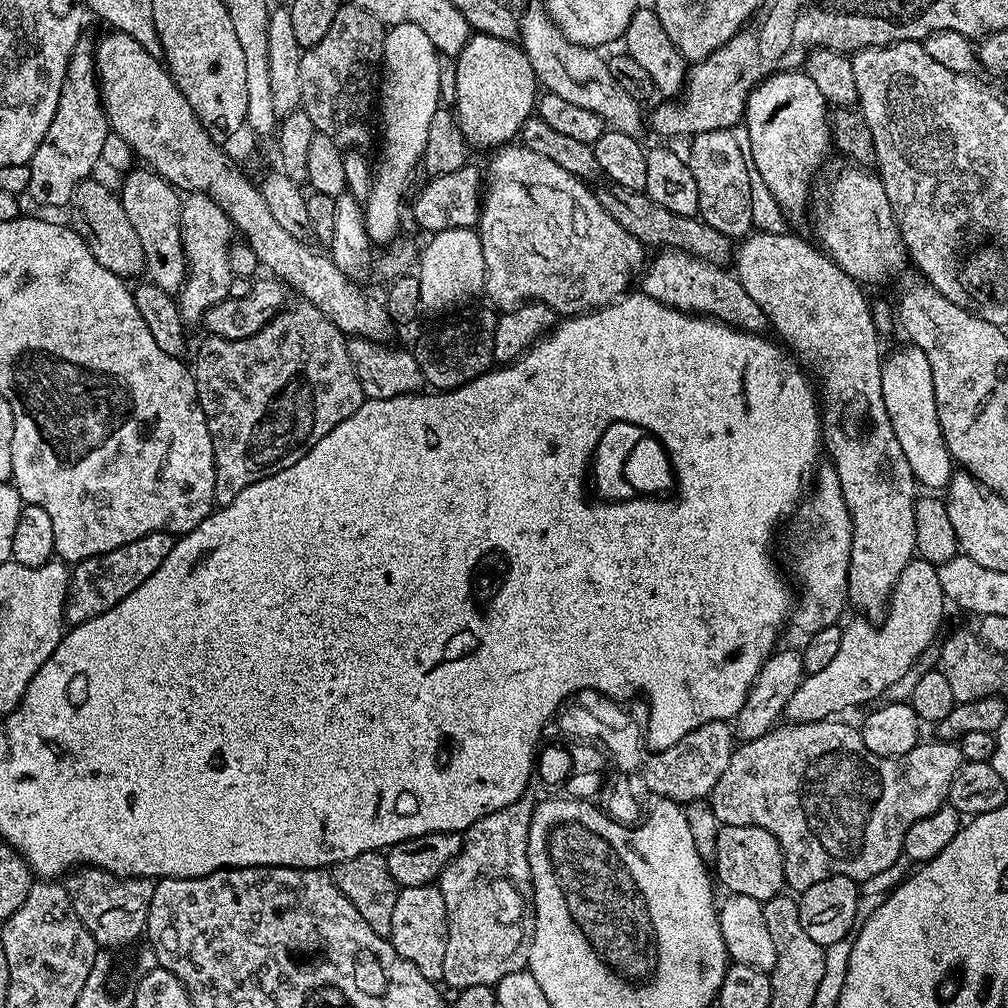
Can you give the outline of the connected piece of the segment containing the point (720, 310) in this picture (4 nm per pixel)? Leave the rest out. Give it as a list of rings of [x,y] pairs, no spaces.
[[[660,250],[653,256],[656,257],[652,265],[650,260],[643,269],[644,295],[679,312],[712,317],[734,328],[743,328],[746,332],[765,331],[764,311],[758,302],[754,302],[754,298],[750,298],[750,294],[746,294],[742,282],[727,267],[675,250]]]

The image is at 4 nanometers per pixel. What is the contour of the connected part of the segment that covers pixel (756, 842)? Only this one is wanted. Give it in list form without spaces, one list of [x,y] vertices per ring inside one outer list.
[[[723,825],[716,839],[714,863],[715,879],[719,883],[721,880],[731,894],[746,894],[746,898],[763,902],[785,891],[784,855],[778,846],[778,838],[774,838],[770,830],[758,826]]]

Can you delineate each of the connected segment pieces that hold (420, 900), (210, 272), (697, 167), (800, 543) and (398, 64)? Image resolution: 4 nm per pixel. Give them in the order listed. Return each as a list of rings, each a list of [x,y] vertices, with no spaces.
[[[436,884],[426,886],[410,886],[400,888],[398,902],[394,902],[394,915],[390,921],[390,934],[394,950],[406,958],[406,962],[414,962],[418,971],[434,982],[444,979],[446,966],[446,942],[448,941],[448,915],[446,914],[446,898],[442,898]]]
[[[188,192],[183,197],[180,225],[184,257],[188,260],[188,279],[178,293],[180,316],[185,325],[199,325],[210,306],[228,299],[228,287],[233,277],[228,253],[234,229],[222,206],[218,206],[218,202],[214,202],[205,192]]]
[[[727,128],[698,132],[691,137],[692,144],[686,159],[698,182],[699,219],[729,238],[743,238],[753,231],[751,214],[750,160],[742,152],[734,134]]]
[[[824,462],[817,467],[810,494],[801,499],[795,515],[791,517],[792,529],[784,536],[784,548],[788,551],[788,564],[792,567],[797,582],[804,587],[804,597],[801,600],[799,597],[794,608],[794,620],[796,616],[797,626],[804,634],[811,634],[837,623],[844,612],[844,604],[846,608],[849,603],[848,567],[852,545],[852,515],[842,496],[836,469],[831,463]]]
[[[393,24],[385,31],[382,83],[378,88],[378,112],[384,115],[384,145],[380,148],[380,161],[374,164],[370,198],[362,208],[368,237],[377,245],[387,245],[397,239],[400,199],[408,188],[412,167],[421,163],[426,150],[430,118],[434,118],[434,110],[441,107],[438,86],[440,55],[434,42],[430,42],[430,37],[419,26]]]

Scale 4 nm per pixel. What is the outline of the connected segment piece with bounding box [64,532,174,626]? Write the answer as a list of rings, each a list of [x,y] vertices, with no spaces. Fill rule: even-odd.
[[[151,532],[126,546],[118,546],[118,550],[110,550],[106,554],[98,554],[94,558],[79,561],[70,572],[70,591],[68,606],[64,610],[64,619],[69,625],[75,626],[82,622],[90,622],[90,618],[98,618],[98,614],[106,614],[126,594],[134,594],[162,562],[170,554],[174,543],[171,532]]]

